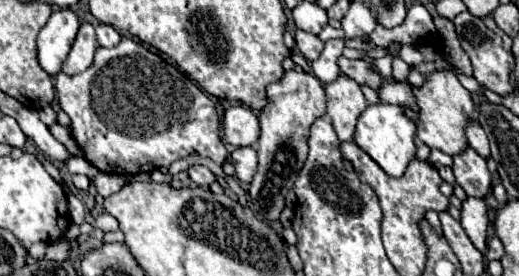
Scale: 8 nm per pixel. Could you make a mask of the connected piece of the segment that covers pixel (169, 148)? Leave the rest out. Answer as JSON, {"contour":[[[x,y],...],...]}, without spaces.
{"contour":[[[124,36],[114,48],[98,48],[94,64],[80,74],[66,76],[58,72],[56,94],[60,108],[72,120],[72,138],[78,142],[84,158],[100,172],[132,176],[138,172],[152,172],[160,166],[170,166],[176,160],[188,158],[190,154],[200,154],[216,164],[224,164],[226,160],[226,148],[220,140],[220,122],[214,102],[186,74],[132,38]]]}

